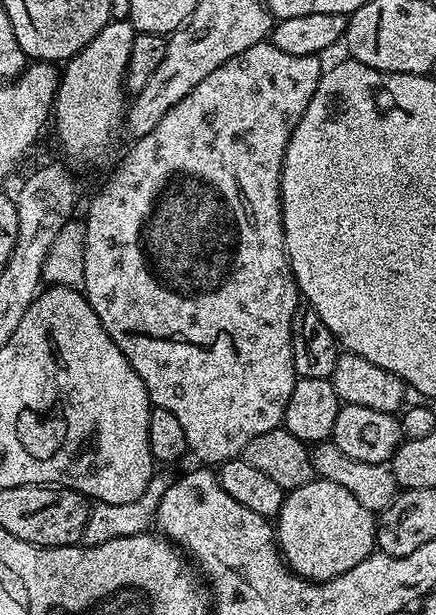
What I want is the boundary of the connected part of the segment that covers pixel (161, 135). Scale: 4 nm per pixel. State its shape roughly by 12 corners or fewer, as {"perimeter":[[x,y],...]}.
{"perimeter":[[218,65],[89,201],[82,294],[204,465],[281,426],[286,145]]}

